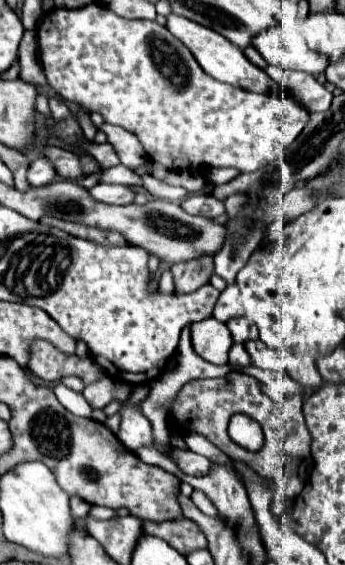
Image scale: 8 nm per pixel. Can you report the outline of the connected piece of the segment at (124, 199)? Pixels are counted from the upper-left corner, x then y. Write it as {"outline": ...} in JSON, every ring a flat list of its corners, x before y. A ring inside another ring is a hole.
{"outline":[[96,184,92,190,90,190,92,198,98,200,98,202,106,202,106,204,130,204,136,196,134,188,132,186,126,186,126,184]]}

